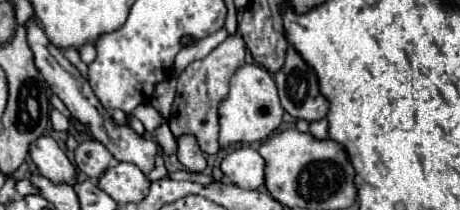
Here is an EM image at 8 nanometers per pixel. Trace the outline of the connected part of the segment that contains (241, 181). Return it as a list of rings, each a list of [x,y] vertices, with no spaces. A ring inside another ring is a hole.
[[[251,146],[227,154],[221,162],[221,172],[243,190],[257,190],[265,184],[265,160]]]

